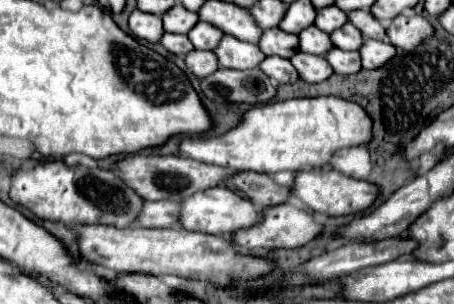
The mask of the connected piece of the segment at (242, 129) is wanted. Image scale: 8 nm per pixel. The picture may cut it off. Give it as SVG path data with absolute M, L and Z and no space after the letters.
M335 96L321 98L291 98L285 102L259 104L245 112L241 124L223 136L185 136L181 154L199 162L225 166L237 172L265 172L281 170L299 172L305 168L325 168L341 148L365 146L371 142L371 118L355 102Z

